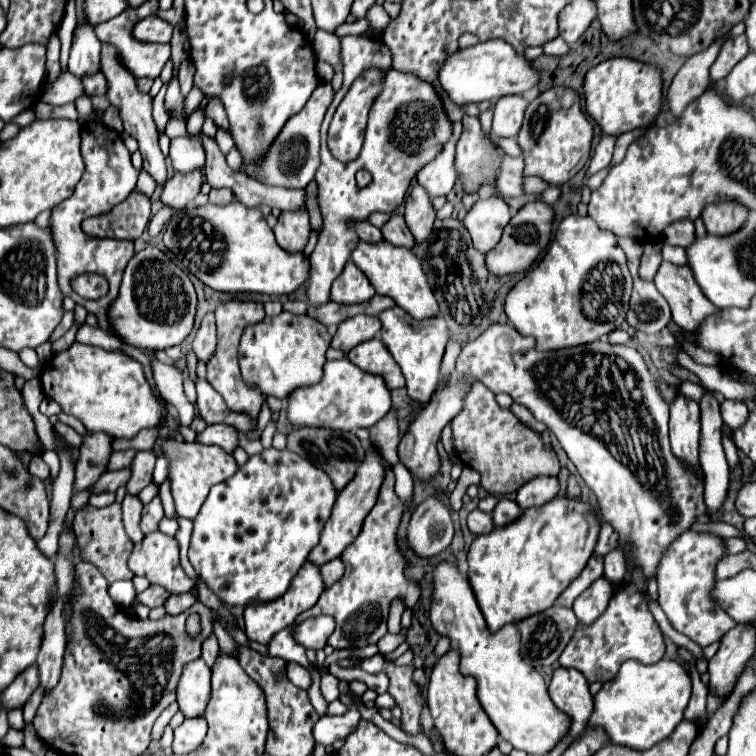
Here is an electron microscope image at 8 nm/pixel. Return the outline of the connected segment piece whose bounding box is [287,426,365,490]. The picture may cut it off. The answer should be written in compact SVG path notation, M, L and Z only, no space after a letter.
M295 428L287 434L287 450L303 456L305 460L313 462L317 468L321 468L333 482L337 490L341 490L355 474L357 466L363 462L365 448L361 446L359 438L353 432L337 432L331 428Z

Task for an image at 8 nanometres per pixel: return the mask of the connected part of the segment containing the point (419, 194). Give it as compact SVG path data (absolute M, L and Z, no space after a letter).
M419 184L413 186L411 194L405 200L405 222L407 222L409 230L413 232L415 246L421 244L423 240L427 240L433 230L435 210L431 206L427 192Z

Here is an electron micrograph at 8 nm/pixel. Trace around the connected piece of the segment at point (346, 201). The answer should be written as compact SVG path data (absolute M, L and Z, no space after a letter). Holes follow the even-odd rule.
M343 36L341 38L341 56L343 56L343 86L335 94L325 120L321 124L321 166L317 170L315 182L319 188L319 206L323 214L323 232L319 234L319 242L311 254L311 276L307 280L307 302L311 306L321 306L331 302L331 284L333 280L343 272L349 252L353 250L353 244L357 244L357 234L349 228L351 220L365 220L371 212L395 212L411 184L417 172L431 160L437 158L437 154L443 150L443 144L453 134L453 122L449 120L443 100L439 98L433 84L421 80L415 74L399 72L391 68L391 52L383 40L367 40L361 36ZM377 66L379 70L385 70L385 88L375 100L369 122L367 122L367 134L365 144L357 160L353 162L337 162L329 148L327 148L327 128L331 124L331 118L335 114L335 108L347 94L351 82L367 68ZM357 170L369 170L373 176L371 186L357 188L355 184L355 172Z

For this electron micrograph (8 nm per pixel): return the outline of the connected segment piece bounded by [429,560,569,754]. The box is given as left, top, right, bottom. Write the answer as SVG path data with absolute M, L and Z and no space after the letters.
M441 560L433 568L429 620L439 636L451 640L451 650L459 650L459 670L463 676L477 680L477 700L485 708L485 714L497 728L499 736L511 742L513 748L529 754L547 754L555 748L557 740L561 740L561 736L569 730L569 718L551 702L543 676L523 662L517 626L507 624L495 634L489 632L467 578L449 560Z

